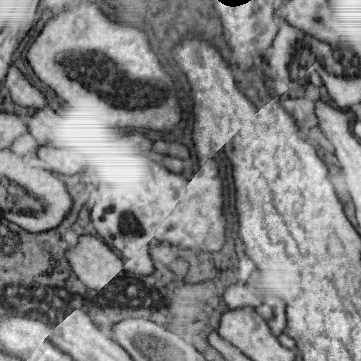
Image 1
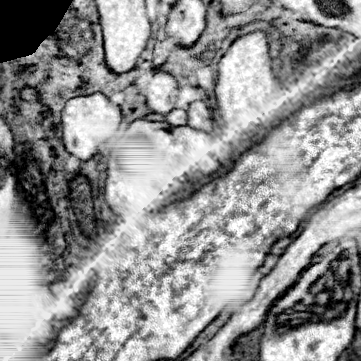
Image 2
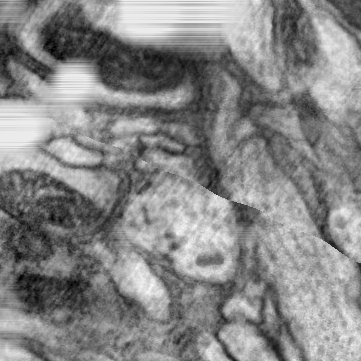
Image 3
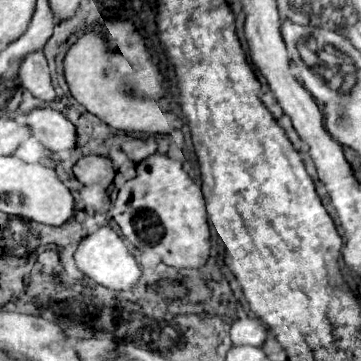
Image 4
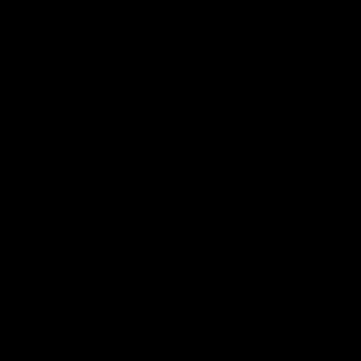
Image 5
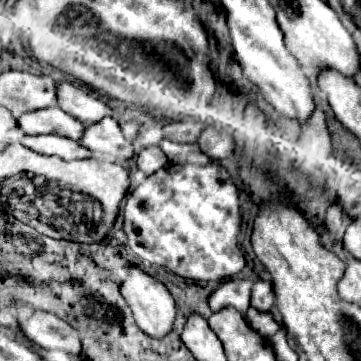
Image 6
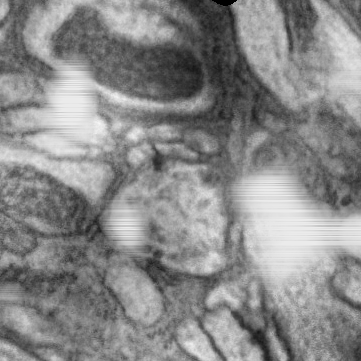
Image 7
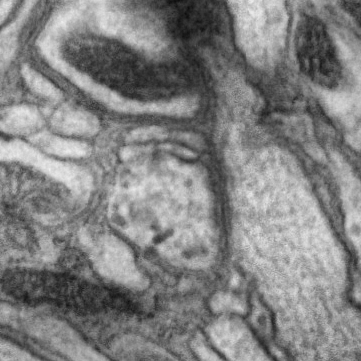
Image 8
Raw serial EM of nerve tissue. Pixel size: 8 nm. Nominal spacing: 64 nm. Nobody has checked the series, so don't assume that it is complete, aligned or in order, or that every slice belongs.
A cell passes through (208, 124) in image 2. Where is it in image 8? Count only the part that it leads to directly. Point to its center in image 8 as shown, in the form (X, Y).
(147, 133)

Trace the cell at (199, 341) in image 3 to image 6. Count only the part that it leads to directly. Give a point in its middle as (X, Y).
(204, 345)

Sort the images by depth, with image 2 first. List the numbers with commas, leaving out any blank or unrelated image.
2, 4, 1, 8, 3, 7, 6

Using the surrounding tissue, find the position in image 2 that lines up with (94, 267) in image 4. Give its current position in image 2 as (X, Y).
(74, 122)

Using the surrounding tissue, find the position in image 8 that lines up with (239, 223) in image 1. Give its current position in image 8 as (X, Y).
(227, 234)

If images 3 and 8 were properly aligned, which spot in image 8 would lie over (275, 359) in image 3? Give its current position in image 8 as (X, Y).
(260, 351)

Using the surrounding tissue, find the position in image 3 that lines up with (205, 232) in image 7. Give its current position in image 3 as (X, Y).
(220, 240)

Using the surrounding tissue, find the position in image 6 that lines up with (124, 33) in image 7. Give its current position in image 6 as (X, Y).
(115, 30)

